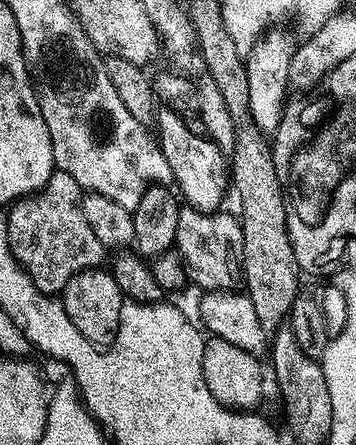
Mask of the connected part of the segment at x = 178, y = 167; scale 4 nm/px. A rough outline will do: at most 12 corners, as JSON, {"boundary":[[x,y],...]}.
{"boundary":[[157,111],[156,141],[177,193],[214,212],[228,194],[225,159],[187,119]]}

